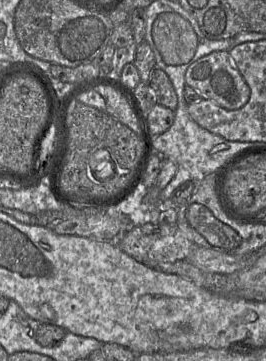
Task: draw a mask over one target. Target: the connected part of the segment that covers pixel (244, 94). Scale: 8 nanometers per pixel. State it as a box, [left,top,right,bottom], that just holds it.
[185,50,250,110]

